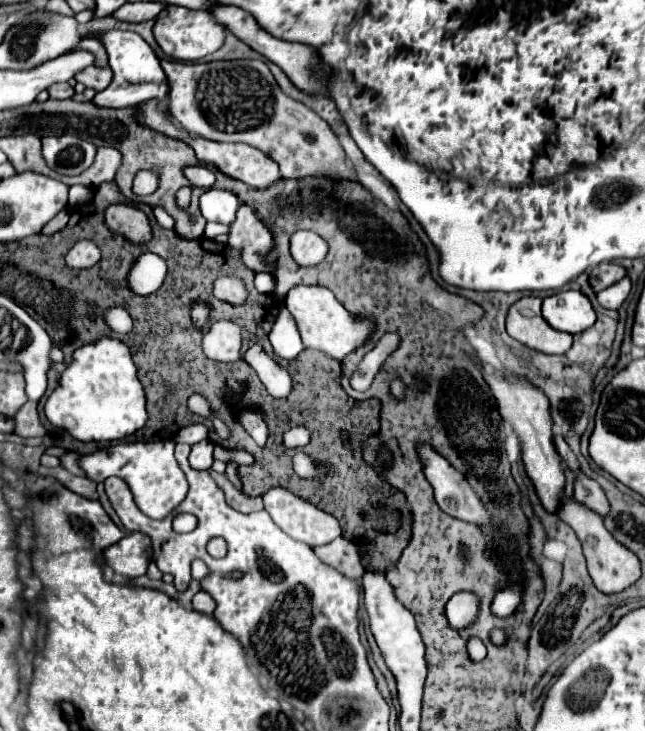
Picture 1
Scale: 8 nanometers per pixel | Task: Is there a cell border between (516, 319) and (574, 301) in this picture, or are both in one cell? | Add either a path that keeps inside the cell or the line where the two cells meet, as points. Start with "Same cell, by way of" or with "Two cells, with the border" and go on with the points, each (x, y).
Two cells, with the border (542, 299), (542, 315), (545, 319), (545, 322), (549, 324), (550, 327), (555, 328), (555, 330), (561, 332), (568, 332), (569, 334), (574, 335)

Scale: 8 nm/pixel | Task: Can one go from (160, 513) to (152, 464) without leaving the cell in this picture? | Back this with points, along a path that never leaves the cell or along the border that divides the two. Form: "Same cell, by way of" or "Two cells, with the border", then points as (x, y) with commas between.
Same cell, by way of (136, 476)

